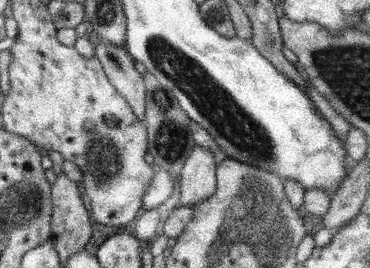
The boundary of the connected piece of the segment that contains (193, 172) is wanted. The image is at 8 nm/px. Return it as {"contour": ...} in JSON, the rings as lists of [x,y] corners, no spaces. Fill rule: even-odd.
{"contour":[[[195,144],[180,174],[180,206],[190,207],[212,197],[218,162],[219,158],[209,149]]]}

